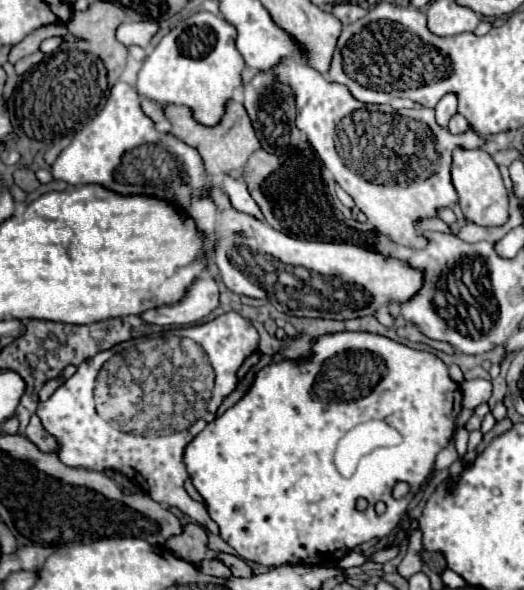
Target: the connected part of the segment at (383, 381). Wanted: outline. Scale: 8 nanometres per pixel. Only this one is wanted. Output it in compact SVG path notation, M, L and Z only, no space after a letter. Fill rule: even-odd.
M364 331L330 333L312 341L308 359L284 359L262 367L246 395L222 417L208 423L186 447L184 459L196 491L204 497L212 521L220 527L220 537L234 547L242 559L256 561L264 567L324 565L328 563L324 561L328 555L332 563L336 563L360 543L374 537L388 537L398 527L420 485L432 473L436 455L448 447L460 411L460 385L450 379L448 365L434 353L418 351ZM364 397L370 397L368 411L360 407L360 399ZM362 419L386 419L392 427L402 431L402 443L398 447L386 447L382 455L374 455L370 463L362 463L354 479L342 479L332 463L334 443L338 443L338 435L342 435L346 427L354 427L354 423ZM398 481L406 481L412 487L400 501L392 497L392 487ZM360 497L368 501L364 511L356 509ZM378 501L386 503L386 513L374 517L374 505Z

